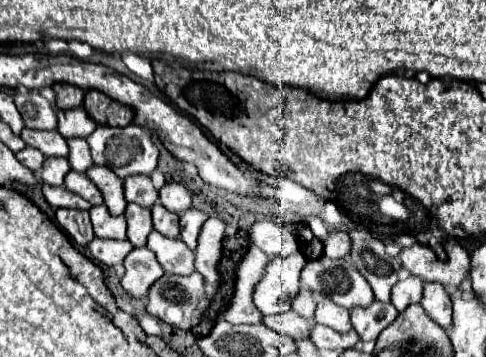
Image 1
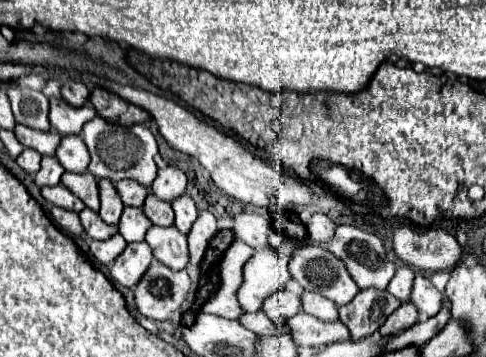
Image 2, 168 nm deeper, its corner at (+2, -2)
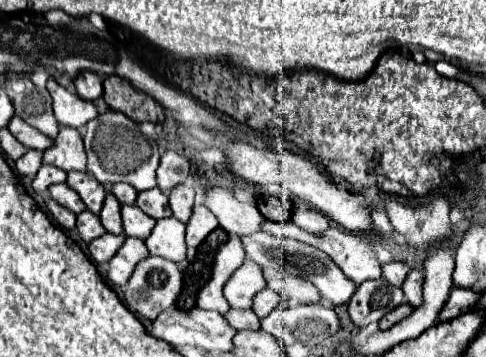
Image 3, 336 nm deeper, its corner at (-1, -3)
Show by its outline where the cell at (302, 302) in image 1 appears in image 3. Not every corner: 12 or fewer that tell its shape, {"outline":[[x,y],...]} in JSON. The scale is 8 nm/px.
{"outline":[[272,289],[254,295],[252,311],[262,319],[282,303]]}

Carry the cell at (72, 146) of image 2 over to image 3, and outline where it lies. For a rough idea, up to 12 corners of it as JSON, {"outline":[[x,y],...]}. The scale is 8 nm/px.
{"outline":[[60,127],[44,163],[64,171],[86,171],[78,129]]}

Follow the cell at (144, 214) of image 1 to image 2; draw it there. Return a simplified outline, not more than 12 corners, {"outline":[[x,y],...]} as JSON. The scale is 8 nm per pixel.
{"outline":[[127,206],[119,234],[127,242],[143,242],[151,220],[141,208]]}

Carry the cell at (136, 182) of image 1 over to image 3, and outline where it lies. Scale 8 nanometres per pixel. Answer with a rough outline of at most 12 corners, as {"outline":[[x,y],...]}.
{"outline":[[114,183],[110,191],[120,203],[134,205],[138,191],[128,183]]}

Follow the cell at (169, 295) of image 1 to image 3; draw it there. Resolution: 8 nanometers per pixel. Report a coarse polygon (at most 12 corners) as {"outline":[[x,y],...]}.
{"outline":[[148,255],[124,287],[130,311],[154,321],[182,291],[174,261]]}

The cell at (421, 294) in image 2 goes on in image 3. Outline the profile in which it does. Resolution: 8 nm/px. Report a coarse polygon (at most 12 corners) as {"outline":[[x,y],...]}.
{"outline":[[412,269],[402,285],[412,307],[422,303],[424,275]]}

